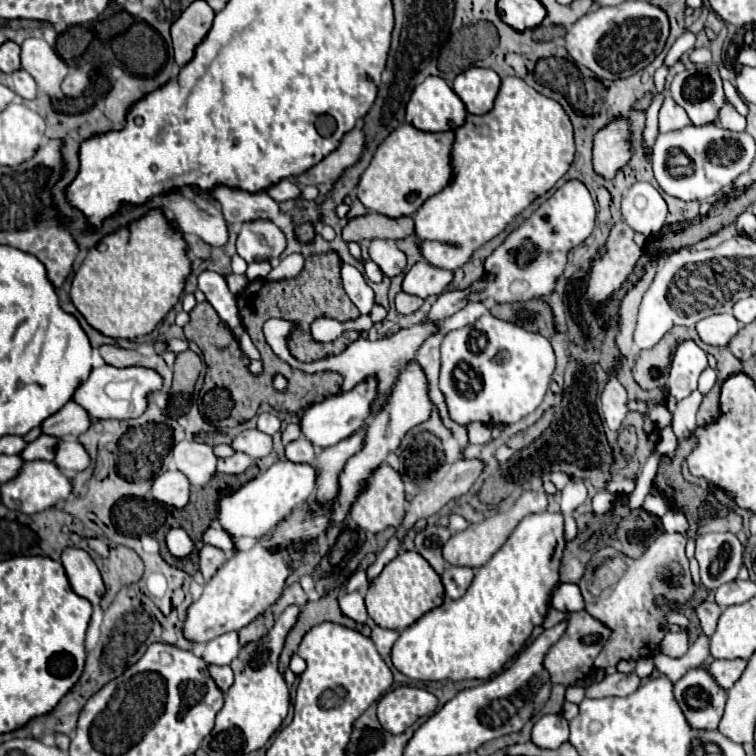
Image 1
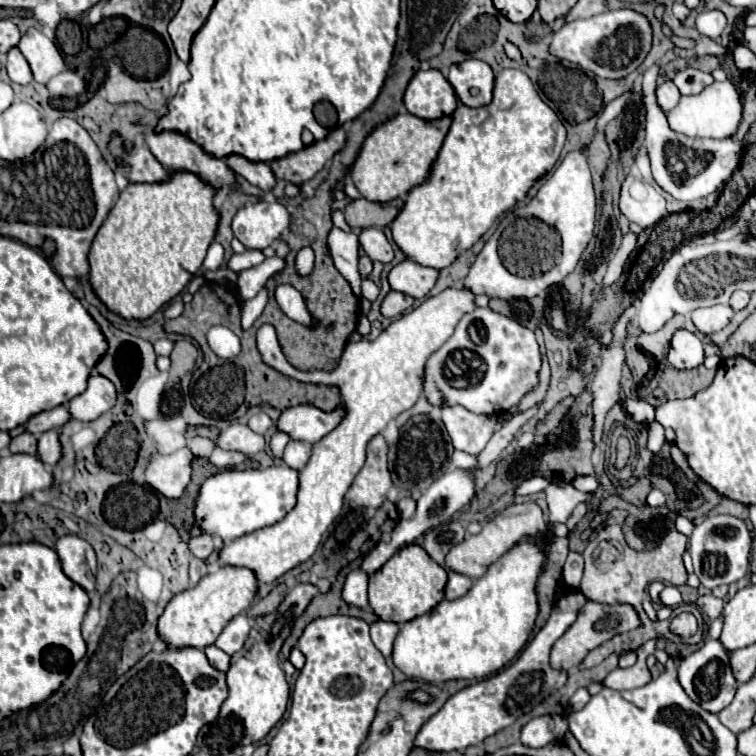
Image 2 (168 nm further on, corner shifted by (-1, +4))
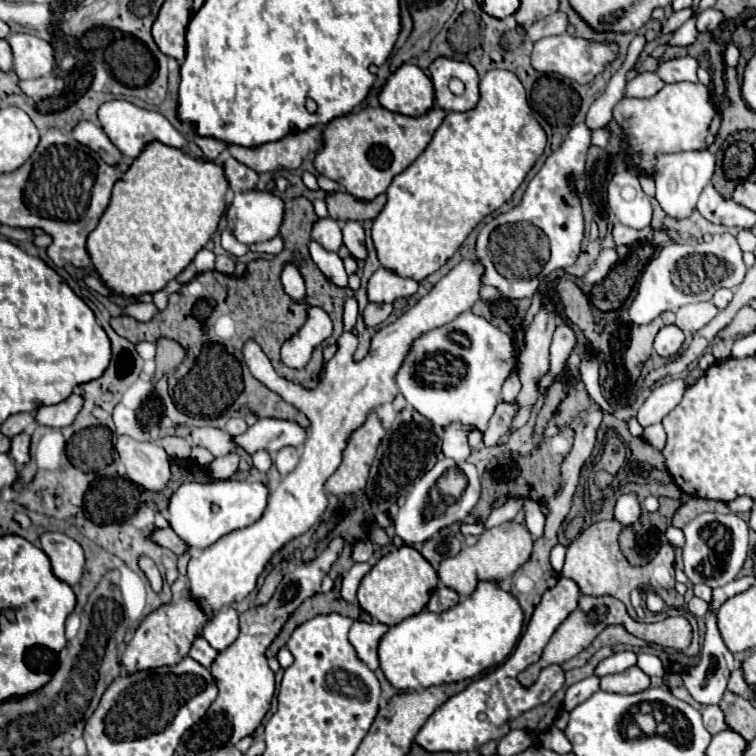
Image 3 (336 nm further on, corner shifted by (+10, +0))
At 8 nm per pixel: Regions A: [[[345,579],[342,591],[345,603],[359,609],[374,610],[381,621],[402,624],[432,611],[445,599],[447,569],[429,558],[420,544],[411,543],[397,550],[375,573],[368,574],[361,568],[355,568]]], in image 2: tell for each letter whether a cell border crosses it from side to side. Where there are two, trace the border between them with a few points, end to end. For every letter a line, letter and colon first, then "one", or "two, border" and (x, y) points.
A: two, border (369, 574), (366, 594), (370, 608)

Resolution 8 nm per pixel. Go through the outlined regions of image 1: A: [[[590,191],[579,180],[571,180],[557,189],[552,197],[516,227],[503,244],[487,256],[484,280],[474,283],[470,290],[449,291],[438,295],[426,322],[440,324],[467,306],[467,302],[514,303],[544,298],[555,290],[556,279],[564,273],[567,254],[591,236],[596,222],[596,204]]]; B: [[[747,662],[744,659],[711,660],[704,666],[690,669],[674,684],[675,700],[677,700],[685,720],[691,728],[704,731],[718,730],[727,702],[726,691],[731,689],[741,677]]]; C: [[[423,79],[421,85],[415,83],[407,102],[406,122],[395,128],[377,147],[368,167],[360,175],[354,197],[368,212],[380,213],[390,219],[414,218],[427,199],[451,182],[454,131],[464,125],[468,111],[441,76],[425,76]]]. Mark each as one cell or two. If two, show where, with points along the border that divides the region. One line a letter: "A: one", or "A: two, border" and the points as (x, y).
A: one
B: two, border (705, 665), (705, 670), (708, 674), (725, 691)
C: two, border (406, 122), (408, 121), (415, 127), (430, 132), (453, 131)

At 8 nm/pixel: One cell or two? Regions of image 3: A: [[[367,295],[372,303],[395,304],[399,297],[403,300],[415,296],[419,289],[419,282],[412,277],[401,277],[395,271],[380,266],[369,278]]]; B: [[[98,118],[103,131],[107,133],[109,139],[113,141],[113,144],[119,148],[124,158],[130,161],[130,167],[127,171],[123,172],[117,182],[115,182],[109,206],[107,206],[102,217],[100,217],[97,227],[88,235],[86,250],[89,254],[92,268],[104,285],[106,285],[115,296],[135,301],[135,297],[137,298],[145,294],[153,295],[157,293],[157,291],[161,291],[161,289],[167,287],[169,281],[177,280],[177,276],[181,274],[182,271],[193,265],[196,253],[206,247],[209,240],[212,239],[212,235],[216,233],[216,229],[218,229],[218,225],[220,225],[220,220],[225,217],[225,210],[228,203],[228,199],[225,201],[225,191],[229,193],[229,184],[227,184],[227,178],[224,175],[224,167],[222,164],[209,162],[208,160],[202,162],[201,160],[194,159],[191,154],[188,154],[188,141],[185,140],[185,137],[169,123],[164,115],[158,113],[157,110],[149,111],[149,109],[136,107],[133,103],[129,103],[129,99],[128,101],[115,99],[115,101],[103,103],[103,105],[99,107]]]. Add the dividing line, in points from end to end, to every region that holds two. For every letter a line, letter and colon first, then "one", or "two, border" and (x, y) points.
A: one
B: two, border (187, 153), (174, 146), (152, 141), (138, 157), (130, 161)

